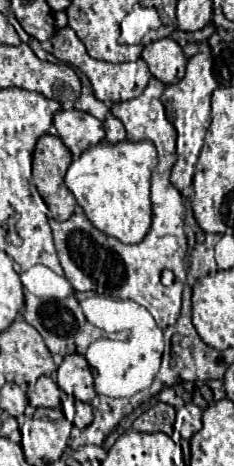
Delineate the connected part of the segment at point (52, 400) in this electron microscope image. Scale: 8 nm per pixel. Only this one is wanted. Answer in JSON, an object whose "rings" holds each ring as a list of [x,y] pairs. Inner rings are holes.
{"rings":[[[40,377],[27,391],[28,402],[32,407],[58,409],[61,405],[60,395],[61,389],[50,377]]]}

